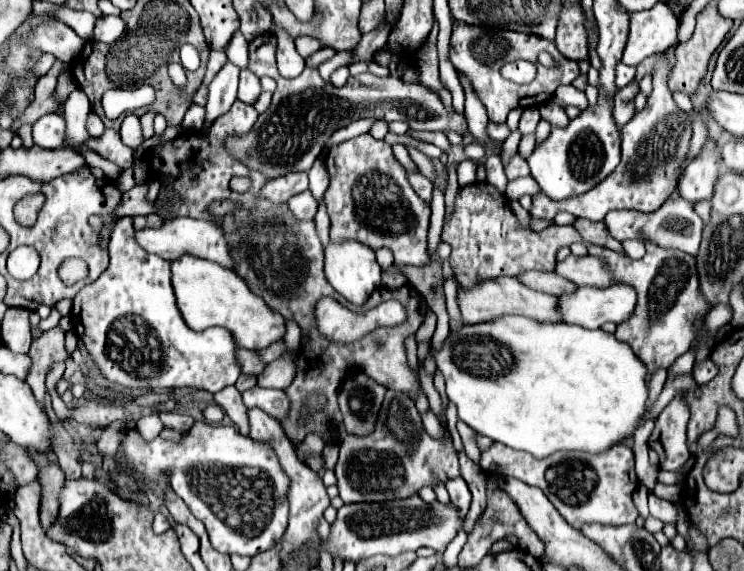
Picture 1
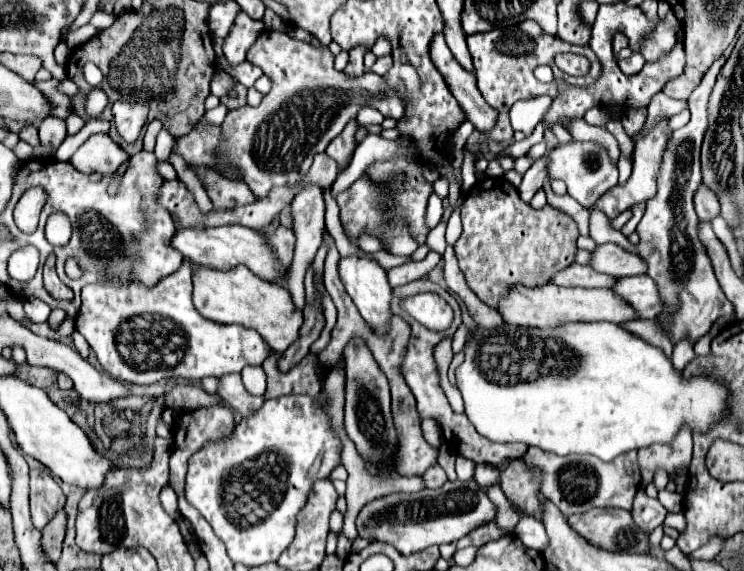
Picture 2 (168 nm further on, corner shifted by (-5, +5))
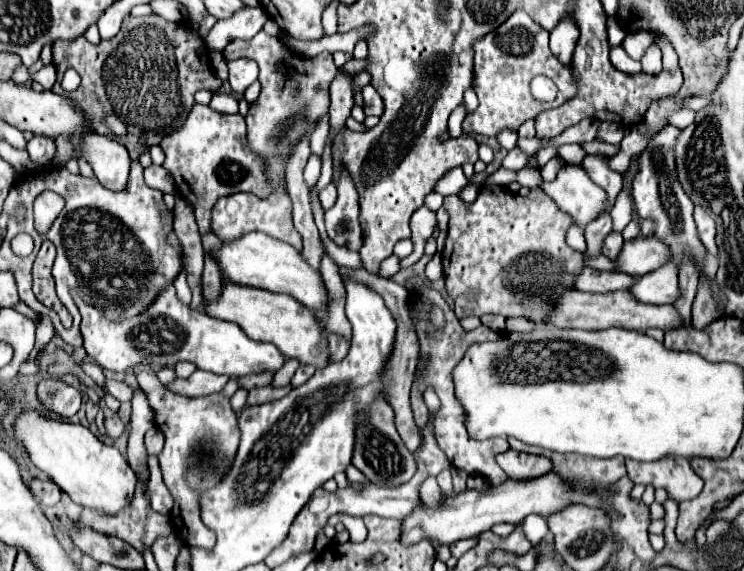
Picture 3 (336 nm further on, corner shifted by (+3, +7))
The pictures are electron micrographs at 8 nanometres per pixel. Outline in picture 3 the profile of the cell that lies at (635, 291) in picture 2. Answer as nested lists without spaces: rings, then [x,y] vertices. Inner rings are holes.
[[[674,263],[662,265],[658,271],[642,275],[630,289],[636,299],[652,305],[666,305],[680,299],[678,291],[678,269]]]

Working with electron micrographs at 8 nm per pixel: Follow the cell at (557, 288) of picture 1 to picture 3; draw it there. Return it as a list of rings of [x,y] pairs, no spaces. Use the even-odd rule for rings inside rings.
[[[584,267],[582,273],[576,277],[576,289],[578,291],[590,291],[590,293],[610,293],[620,289],[630,289],[636,277],[624,275],[624,273],[608,273],[608,271],[596,271],[590,267]]]

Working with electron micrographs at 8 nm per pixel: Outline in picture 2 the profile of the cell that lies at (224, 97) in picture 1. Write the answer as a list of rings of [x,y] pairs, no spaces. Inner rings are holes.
[[[240,11],[230,35],[224,41],[224,57],[228,65],[244,63],[248,45],[252,45],[252,41],[256,41],[262,31],[264,31],[264,21],[252,21],[244,11]]]

